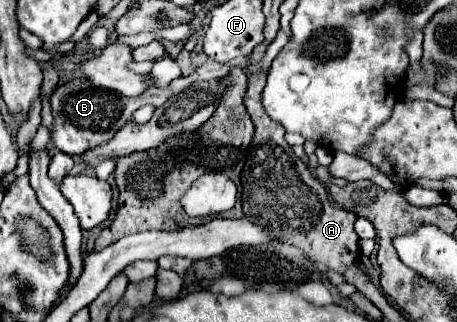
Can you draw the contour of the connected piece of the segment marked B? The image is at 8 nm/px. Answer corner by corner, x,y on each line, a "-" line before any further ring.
232,61
221,64
216,62
205,63
188,77
179,77
172,81
169,86
162,87
162,91
158,91
158,87
150,87
150,91
138,95
138,97
122,97
114,91
108,89
100,89
94,87
90,83
90,79
86,77
76,77
72,81
62,83
54,95
52,95
52,117
54,117
54,125
52,125
52,143
58,151
68,153
68,155
82,155
86,149
96,147
104,141
110,141
116,131
128,121
132,119
132,113
142,107
142,105
154,105
160,107
164,105
170,98
170,95
178,94
192,86
196,81
209,81
212,79
222,78
229,73
232,67
242,65
232,65

